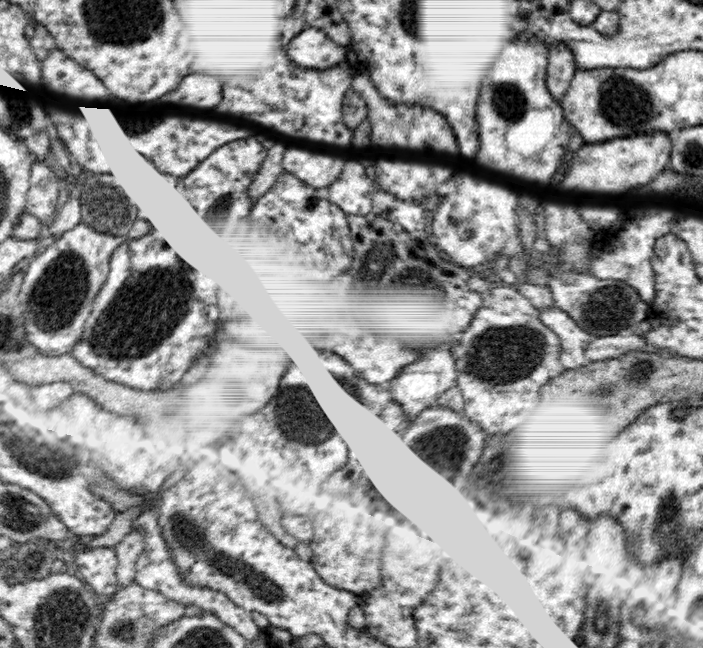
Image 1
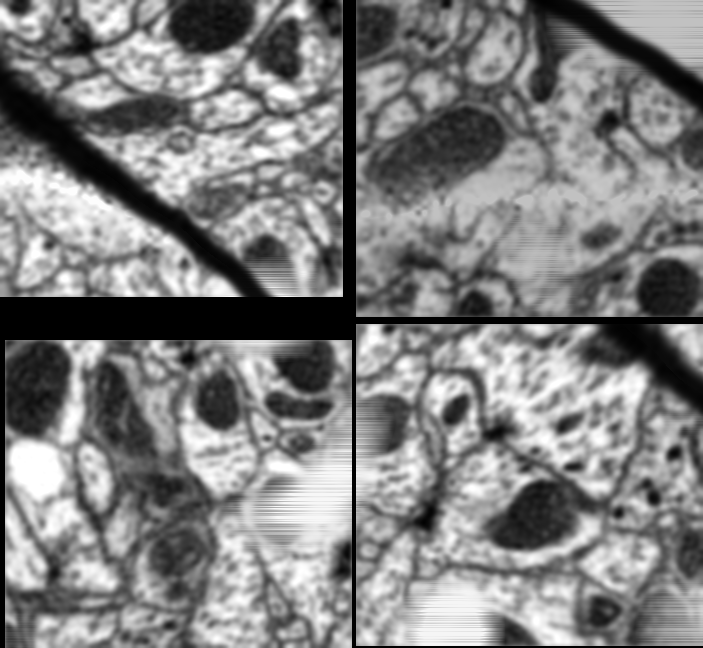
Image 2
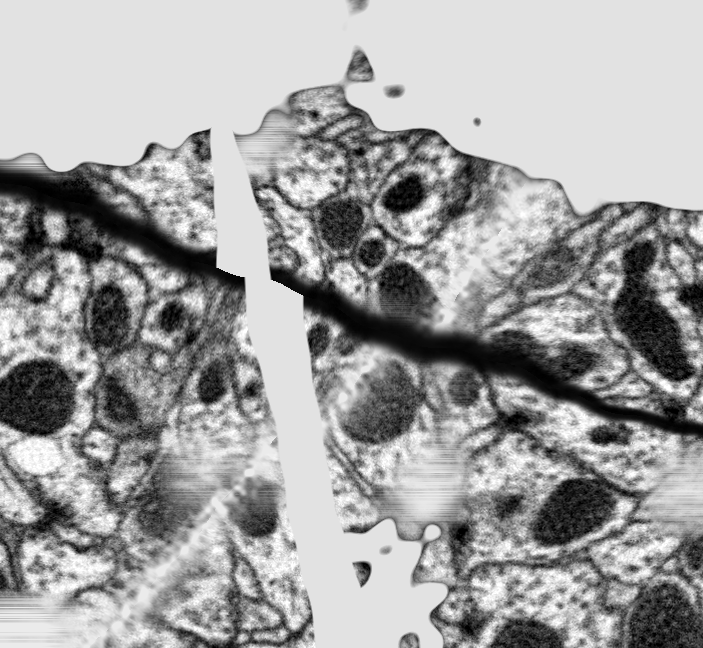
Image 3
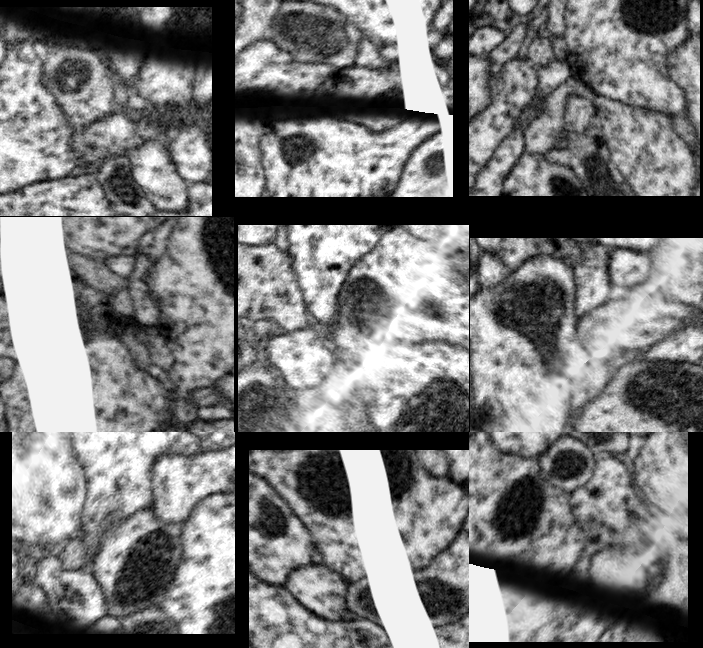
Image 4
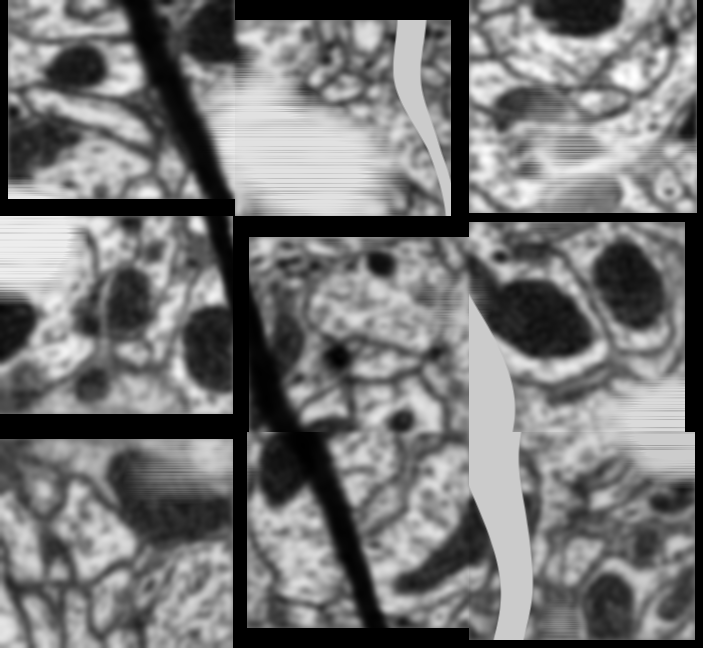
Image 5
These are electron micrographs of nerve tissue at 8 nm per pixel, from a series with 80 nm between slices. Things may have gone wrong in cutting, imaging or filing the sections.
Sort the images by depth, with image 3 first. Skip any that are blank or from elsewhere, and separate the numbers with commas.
3, 2, 4, 5, 1

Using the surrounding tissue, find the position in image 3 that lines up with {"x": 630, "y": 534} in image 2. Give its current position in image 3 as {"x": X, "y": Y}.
{"x": 649, "y": 525}

